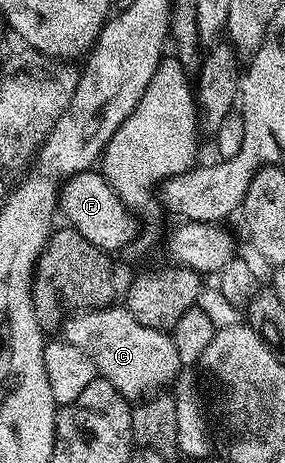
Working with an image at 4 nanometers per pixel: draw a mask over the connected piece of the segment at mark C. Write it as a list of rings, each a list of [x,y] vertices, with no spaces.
[[[110,304],[100,310],[82,310],[74,312],[63,323],[64,341],[75,344],[79,352],[86,353],[87,357],[95,364],[98,375],[105,378],[117,389],[124,398],[141,400],[174,381],[182,373],[183,367],[179,360],[179,352],[175,352],[172,337],[164,330],[147,328],[131,316],[131,312],[121,304]]]

